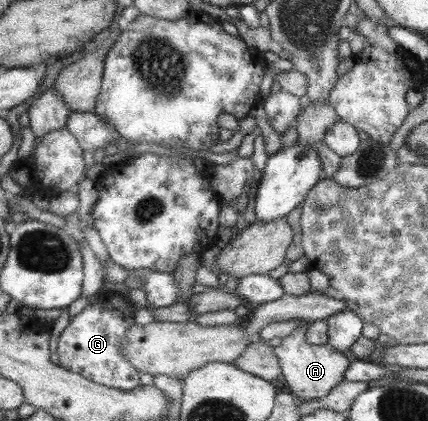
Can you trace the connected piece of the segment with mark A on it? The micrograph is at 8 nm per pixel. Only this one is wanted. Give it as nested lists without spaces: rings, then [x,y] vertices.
[[[296,320],[298,327],[285,337],[278,347],[272,347],[272,355],[278,360],[281,367],[281,377],[284,377],[285,385],[289,387],[290,393],[294,394],[299,401],[311,401],[327,396],[331,389],[342,383],[343,373],[351,363],[347,354],[341,354],[337,350],[330,349],[326,345],[308,345],[305,334],[310,321]]]

